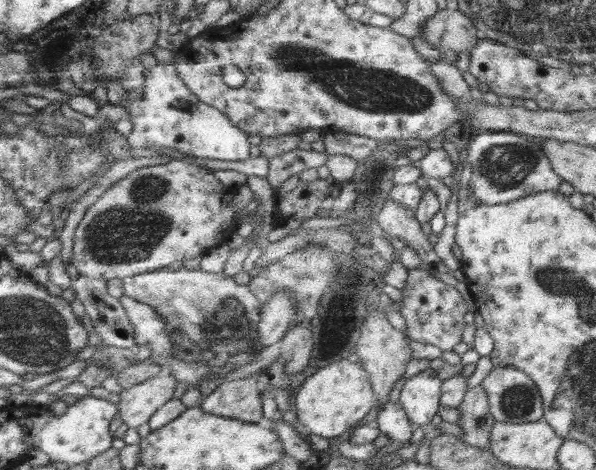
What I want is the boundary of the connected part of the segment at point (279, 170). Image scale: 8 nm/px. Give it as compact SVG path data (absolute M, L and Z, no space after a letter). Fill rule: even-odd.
M294 149L280 156L268 159L266 179L275 187L284 184L290 176L296 176L308 168L327 166L328 154L316 152L313 149Z

